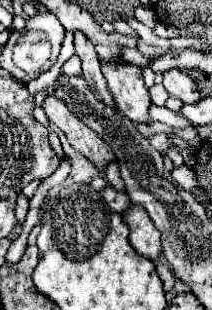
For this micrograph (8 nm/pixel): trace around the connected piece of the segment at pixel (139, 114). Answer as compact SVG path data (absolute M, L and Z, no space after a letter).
M102 62L102 74L116 102L116 108L124 112L132 122L150 124L152 120L148 116L148 108L152 106L152 102L144 86L140 68L134 64L108 66L108 62Z

